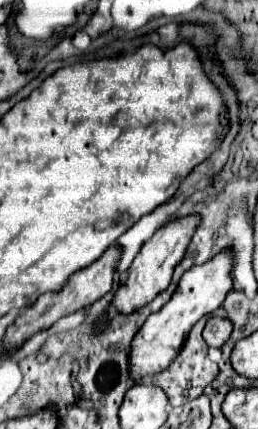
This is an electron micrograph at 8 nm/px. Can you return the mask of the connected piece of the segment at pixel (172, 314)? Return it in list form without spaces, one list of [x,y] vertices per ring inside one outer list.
[[[227,247],[225,251],[217,253],[207,263],[191,267],[191,271],[187,271],[181,277],[171,299],[159,311],[155,311],[147,317],[147,321],[143,323],[143,327],[139,329],[139,333],[135,335],[135,339],[131,343],[129,361],[131,361],[131,375],[135,377],[135,381],[139,381],[145,375],[155,375],[161,369],[165,369],[175,359],[175,355],[179,355],[179,351],[183,347],[183,339],[187,339],[191,327],[201,317],[211,315],[215,309],[219,309],[223,305],[227,293],[233,291],[233,281],[231,281],[233,263],[235,263],[235,251],[233,251],[233,247]]]

